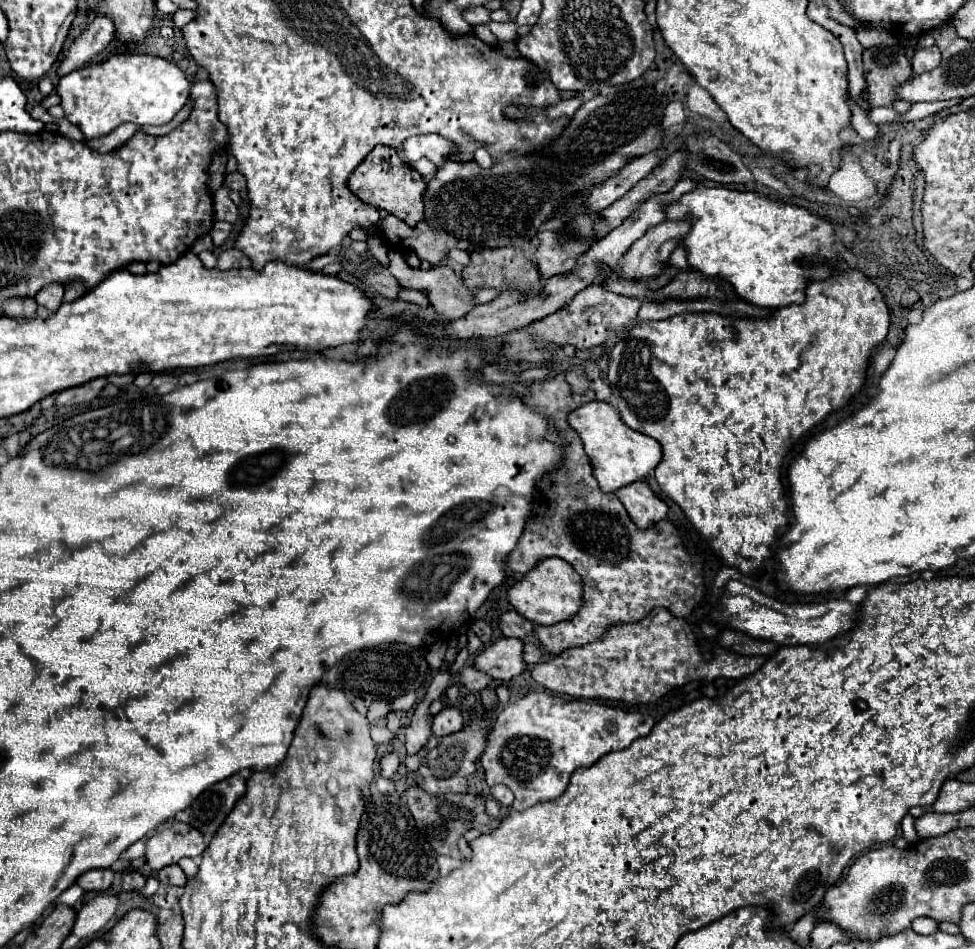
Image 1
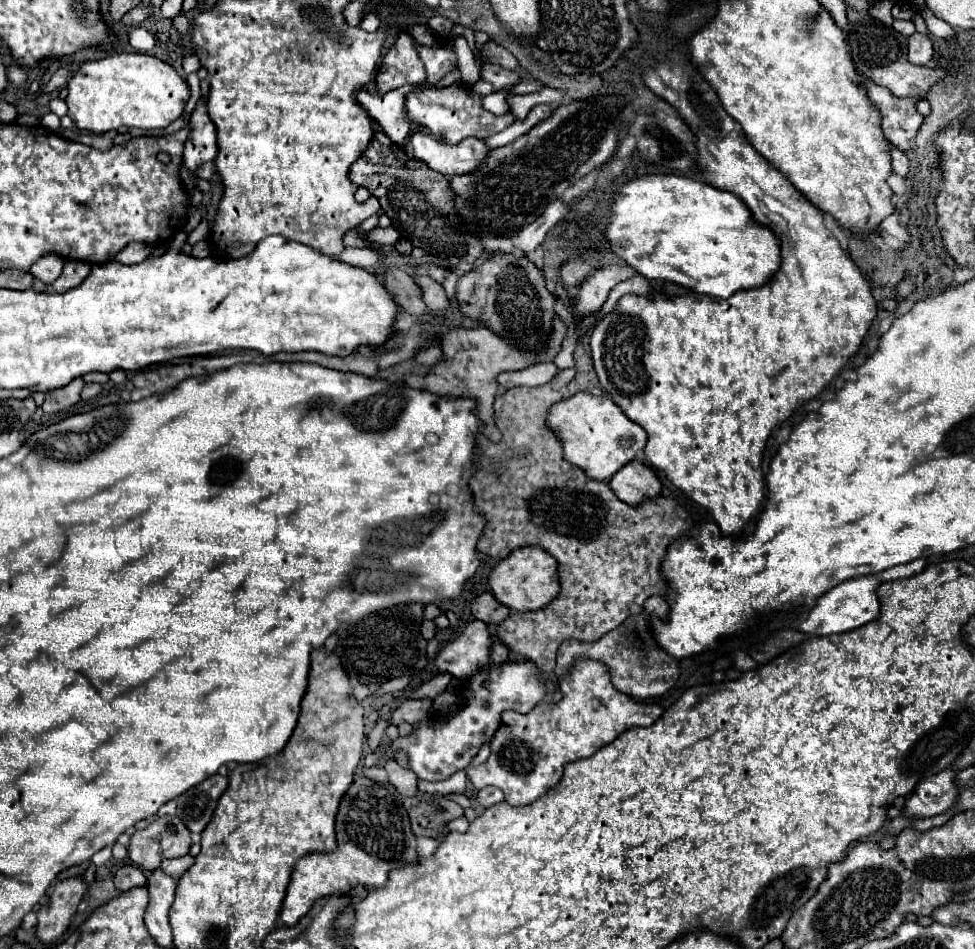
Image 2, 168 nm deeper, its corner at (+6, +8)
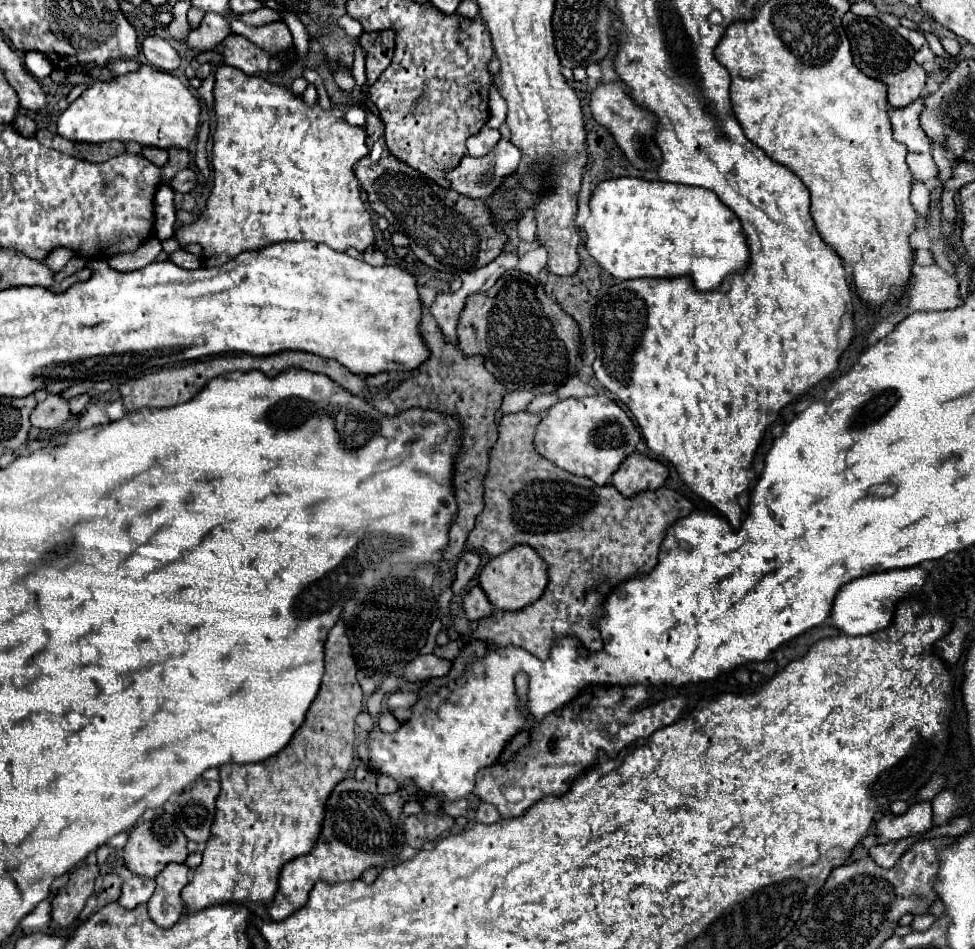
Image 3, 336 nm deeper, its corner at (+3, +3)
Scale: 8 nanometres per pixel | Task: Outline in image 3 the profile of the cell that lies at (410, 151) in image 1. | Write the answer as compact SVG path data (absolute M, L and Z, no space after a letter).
M500 140L486 156L464 156L456 168L446 172L446 180L450 180L452 190L468 198L486 200L500 186L504 176L516 172L520 158L522 152L510 140Z

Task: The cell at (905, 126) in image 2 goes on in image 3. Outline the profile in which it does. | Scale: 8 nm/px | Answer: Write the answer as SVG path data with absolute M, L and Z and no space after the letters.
M924 96L914 100L912 104L904 108L892 108L890 110L890 122L892 132L898 142L902 142L908 148L906 162L910 166L910 172L916 180L930 180L938 174L938 168L932 160L930 140L920 128L920 112L924 110Z

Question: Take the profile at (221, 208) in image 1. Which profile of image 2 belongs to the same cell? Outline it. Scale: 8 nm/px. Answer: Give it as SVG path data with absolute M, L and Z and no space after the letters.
M201 221L197 225L197 229L193 229L189 235L187 235L187 243L195 245L197 241L205 241L209 237L209 223L207 221Z

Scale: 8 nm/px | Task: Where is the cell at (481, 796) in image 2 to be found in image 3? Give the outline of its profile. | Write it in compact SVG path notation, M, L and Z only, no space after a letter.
M480 802L478 810L476 810L476 818L478 818L478 822L492 824L492 822L500 820L500 812L496 810L496 806L492 806L492 804L488 804L488 802Z

